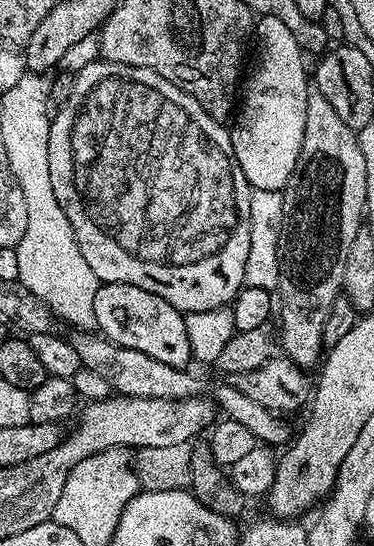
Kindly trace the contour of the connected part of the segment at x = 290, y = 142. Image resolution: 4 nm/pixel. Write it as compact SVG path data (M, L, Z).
M270 16L254 23L253 34L259 37L259 59L255 67L246 75L241 86L241 101L237 106L229 133L233 152L237 156L237 164L241 164L241 172L245 172L245 180L257 190L282 191L287 185L289 176L297 164L297 156L301 152L301 144L305 136L305 100L309 89L309 70L303 67L303 54L299 51L300 39L281 20Z

